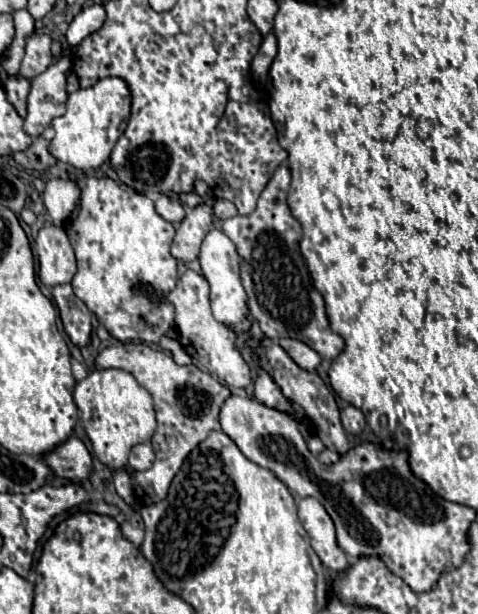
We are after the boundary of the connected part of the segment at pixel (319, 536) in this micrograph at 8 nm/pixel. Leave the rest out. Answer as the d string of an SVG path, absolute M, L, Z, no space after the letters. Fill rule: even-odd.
M313 497L301 499L299 501L299 521L305 527L305 531L309 533L311 545L313 545L315 553L319 555L319 559L323 561L323 565L329 567L331 571L345 569L347 555L337 545L335 525L333 525L329 513L325 511L325 507Z

